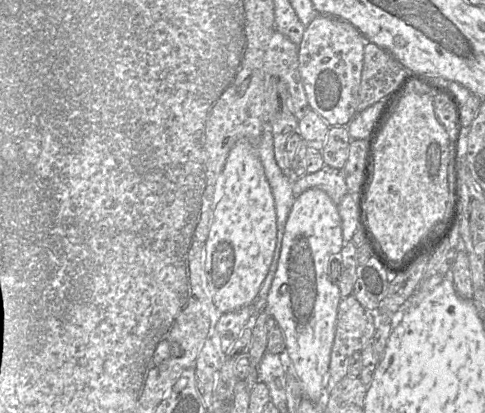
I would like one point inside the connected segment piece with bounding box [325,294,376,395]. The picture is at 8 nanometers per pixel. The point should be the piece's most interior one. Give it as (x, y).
(355, 327)

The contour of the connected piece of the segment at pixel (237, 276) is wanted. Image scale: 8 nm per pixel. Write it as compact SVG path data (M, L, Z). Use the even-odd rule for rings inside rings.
M238 141L229 152L223 174L223 196L214 209L205 247L209 290L221 314L256 299L272 264L277 241L274 198L255 148L247 141Z

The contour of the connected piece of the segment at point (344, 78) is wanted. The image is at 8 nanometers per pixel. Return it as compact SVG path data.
M317 15L305 27L298 46L299 71L310 108L330 126L347 126L356 115L363 68L365 39L349 22L337 17Z

